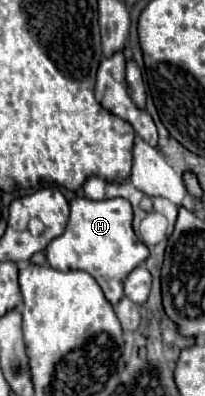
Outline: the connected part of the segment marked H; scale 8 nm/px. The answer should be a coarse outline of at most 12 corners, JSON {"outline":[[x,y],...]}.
{"outline":[[127,199],[71,201],[45,249],[59,271],[87,271],[107,301],[149,257]]}

